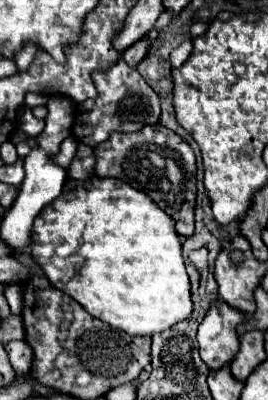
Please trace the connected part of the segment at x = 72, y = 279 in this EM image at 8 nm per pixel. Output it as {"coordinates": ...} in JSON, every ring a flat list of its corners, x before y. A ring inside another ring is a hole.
{"coordinates":[[67,178,63,192,35,218,31,254,45,270,51,286,75,298,91,316,133,336,153,336,193,312,191,284,181,256,181,238,175,222,147,194,115,178]]}

